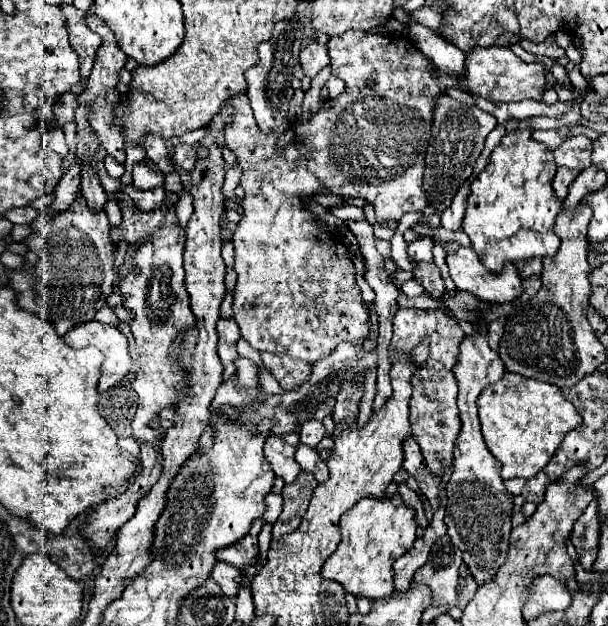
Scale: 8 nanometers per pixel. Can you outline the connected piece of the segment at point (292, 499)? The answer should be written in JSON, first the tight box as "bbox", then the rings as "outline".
{"bbox":[273,471,317,539],"outline":[[[301,471],[293,483],[285,485],[283,513],[279,515],[277,523],[273,525],[273,539],[279,539],[281,535],[295,531],[299,527],[315,487],[317,487],[317,479],[313,477],[313,473],[307,473],[307,471]]]}

